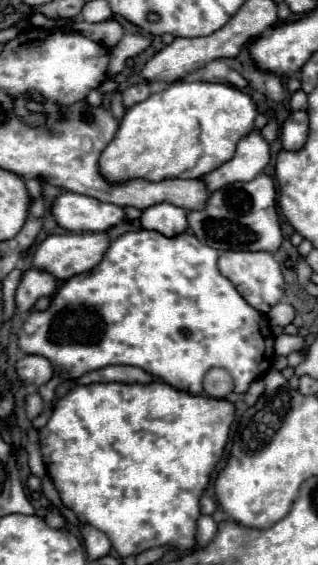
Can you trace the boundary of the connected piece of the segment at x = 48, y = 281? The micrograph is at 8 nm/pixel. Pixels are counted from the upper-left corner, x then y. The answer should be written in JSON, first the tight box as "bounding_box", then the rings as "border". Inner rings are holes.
{"bounding_box":[16,268,56,312],"border":[[[30,268],[24,272],[22,282],[16,290],[16,308],[20,312],[26,312],[34,306],[34,302],[42,296],[50,296],[56,290],[56,278],[38,268]]]}

